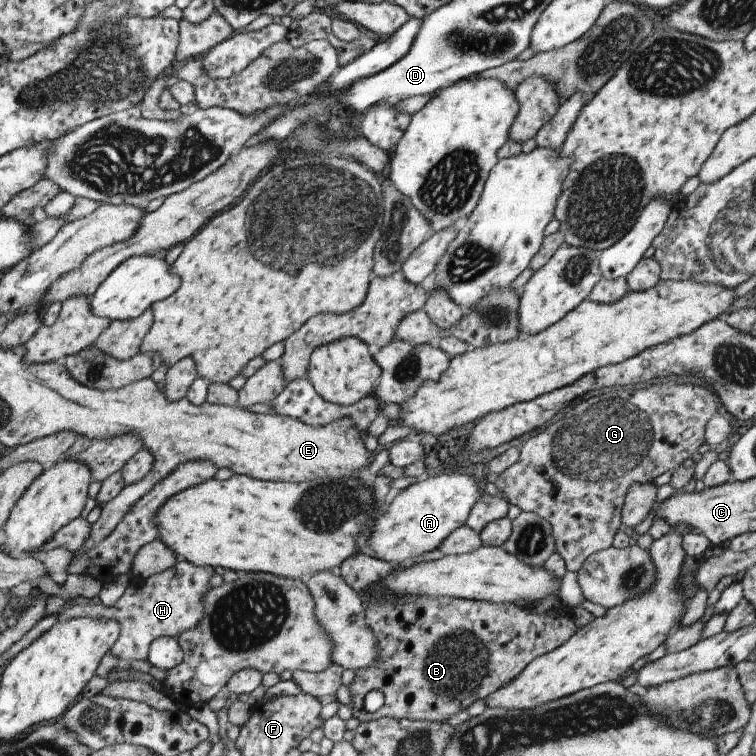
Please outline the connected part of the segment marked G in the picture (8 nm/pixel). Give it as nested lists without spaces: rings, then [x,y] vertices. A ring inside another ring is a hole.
[[[670,381],[669,384],[646,384],[646,386],[638,388],[638,390],[635,386],[610,387],[610,390],[602,392],[598,396],[575,402],[562,418],[552,422],[545,430],[542,430],[536,436],[532,436],[523,445],[520,445],[518,460],[498,475],[495,485],[510,505],[515,504],[522,511],[536,513],[551,524],[555,550],[564,559],[567,570],[578,572],[578,569],[581,568],[591,554],[612,547],[614,535],[620,530],[619,528],[621,528],[620,525],[622,524],[620,511],[632,484],[654,482],[654,478],[658,478],[667,470],[674,470],[674,468],[680,467],[684,460],[692,458],[692,454],[696,451],[698,452],[700,445],[705,442],[705,426],[708,420],[712,418],[712,415],[717,412],[716,403],[718,402],[719,398],[715,392],[710,392],[708,388],[698,384],[676,384],[676,382]]]

